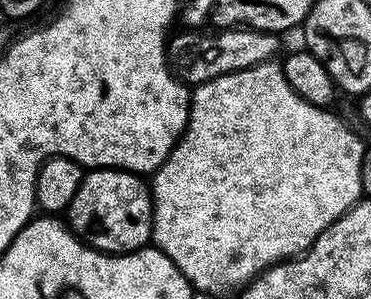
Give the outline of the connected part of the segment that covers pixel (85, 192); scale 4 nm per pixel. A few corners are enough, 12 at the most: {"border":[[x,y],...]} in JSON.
{"border":[[121,168],[84,175],[65,216],[100,252],[151,240],[151,189]]}

